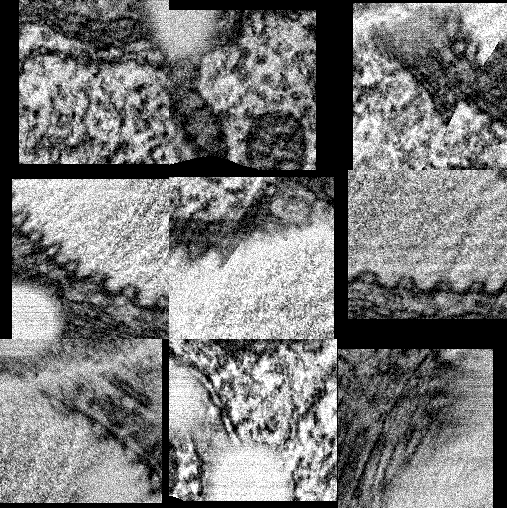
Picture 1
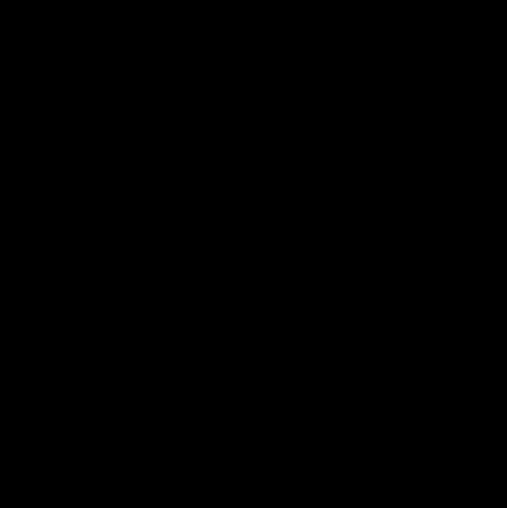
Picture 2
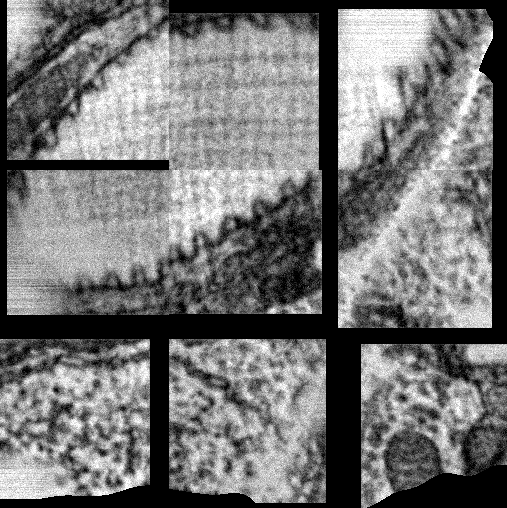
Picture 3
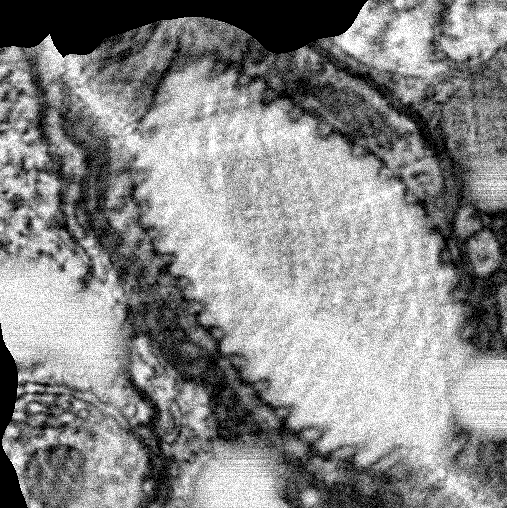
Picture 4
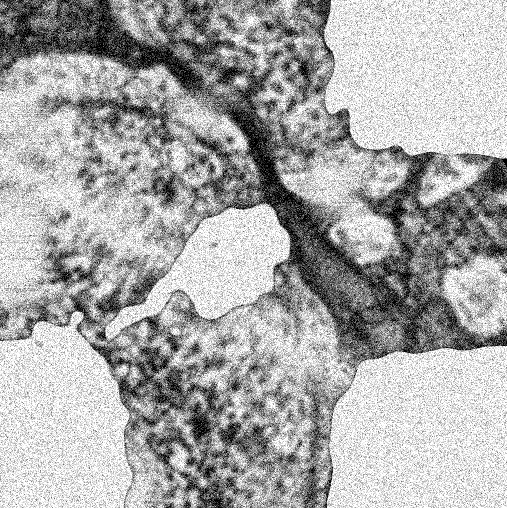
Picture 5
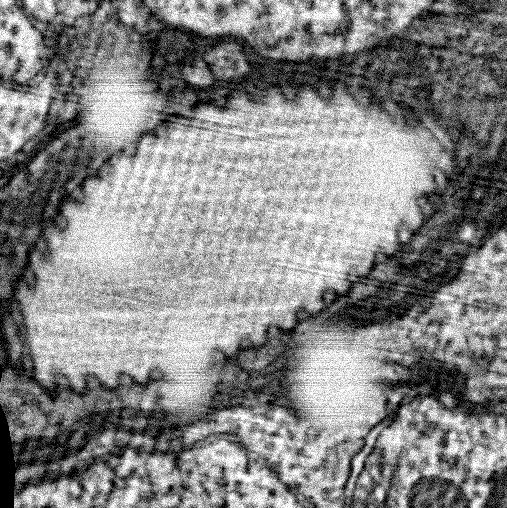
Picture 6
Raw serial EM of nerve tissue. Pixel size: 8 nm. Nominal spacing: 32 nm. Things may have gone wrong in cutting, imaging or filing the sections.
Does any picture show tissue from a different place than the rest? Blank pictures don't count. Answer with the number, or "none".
5

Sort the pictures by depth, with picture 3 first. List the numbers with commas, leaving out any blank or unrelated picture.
3, 1, 6, 4

